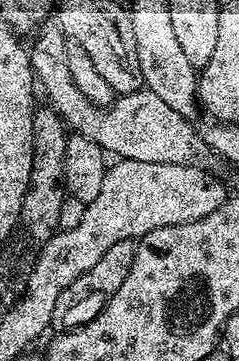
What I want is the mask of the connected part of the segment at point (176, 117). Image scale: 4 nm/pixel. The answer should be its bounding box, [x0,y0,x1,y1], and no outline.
[30,22,214,169]

